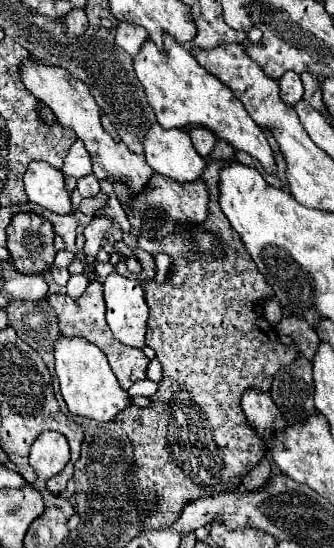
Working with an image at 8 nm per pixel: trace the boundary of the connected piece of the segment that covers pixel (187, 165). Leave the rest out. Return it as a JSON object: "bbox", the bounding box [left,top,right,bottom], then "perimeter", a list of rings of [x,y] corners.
{"bbox":[145,123,207,181],"perimeter":[[[157,123],[147,133],[145,159],[155,173],[175,181],[197,181],[207,165],[207,161],[197,155],[183,129],[165,131]]]}

